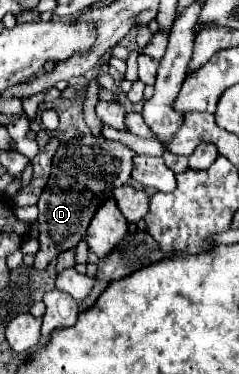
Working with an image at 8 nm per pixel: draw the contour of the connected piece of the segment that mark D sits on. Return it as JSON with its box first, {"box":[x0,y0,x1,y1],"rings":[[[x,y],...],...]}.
{"box":[35,135,137,269],"rings":[[[83,135],[61,143],[55,157],[51,177],[39,197],[39,251],[35,253],[35,267],[45,269],[61,251],[77,247],[101,203],[113,191],[131,179],[131,165],[137,153],[119,141],[105,137]]]}

